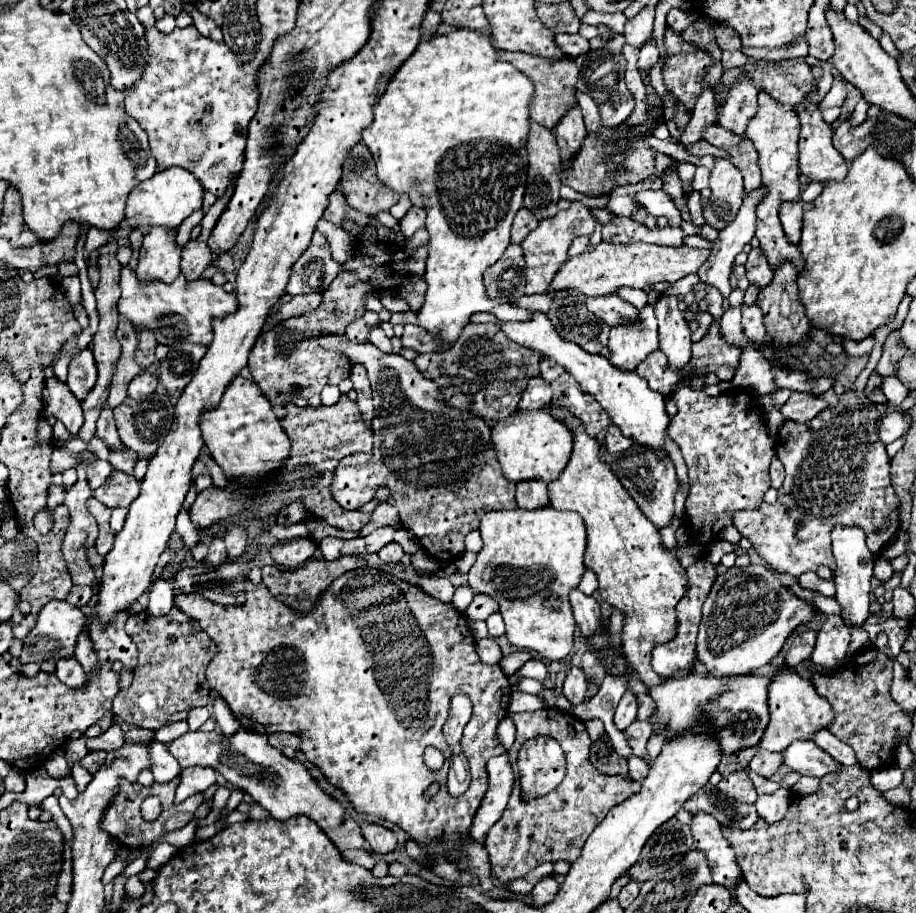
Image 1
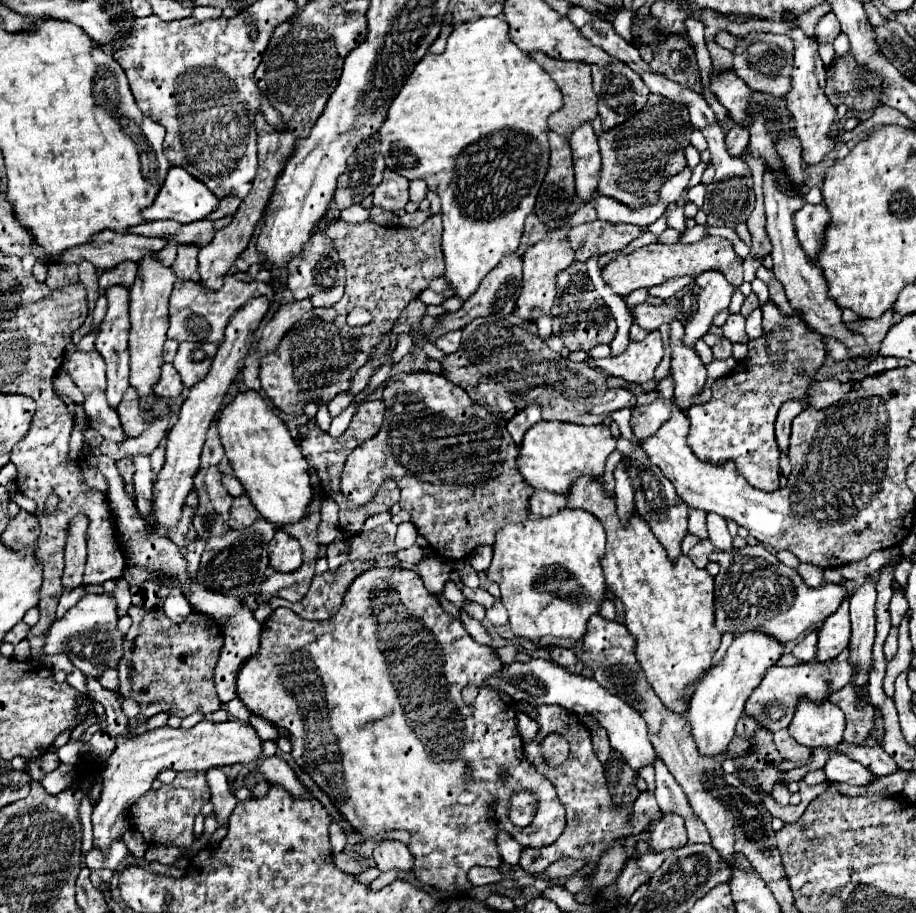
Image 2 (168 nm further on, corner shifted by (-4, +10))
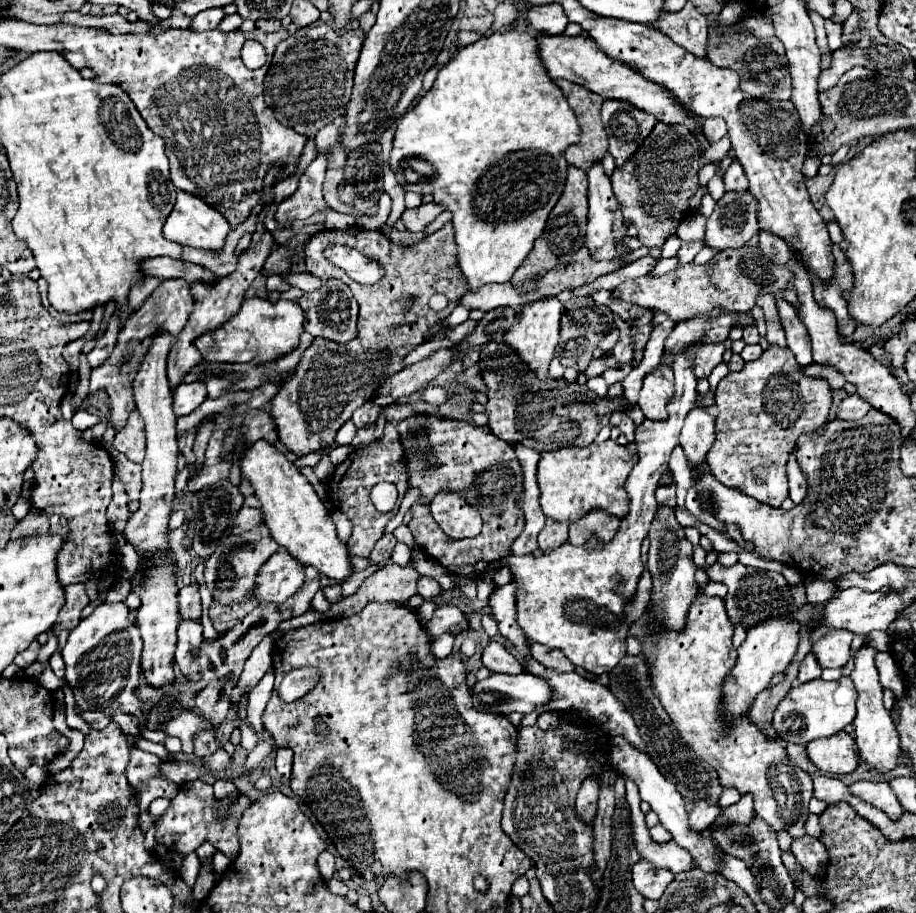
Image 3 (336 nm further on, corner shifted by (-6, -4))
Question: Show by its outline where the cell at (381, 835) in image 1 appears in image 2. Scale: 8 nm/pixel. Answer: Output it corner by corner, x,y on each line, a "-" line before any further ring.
384,840
376,844
374,862
380,872
388,872
388,870
410,872
414,868
414,856
406,848
406,844
392,842
392,840

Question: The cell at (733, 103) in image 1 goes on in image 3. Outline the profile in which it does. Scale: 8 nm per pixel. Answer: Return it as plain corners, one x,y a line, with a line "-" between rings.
732,160
730,168
724,174
724,182
726,182
726,190
748,190
746,174
742,166
738,166
738,160

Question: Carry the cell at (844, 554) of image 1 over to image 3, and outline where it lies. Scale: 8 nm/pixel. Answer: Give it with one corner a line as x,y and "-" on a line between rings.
862,644
854,654
854,670
850,674
856,690
858,690
858,702
856,702
856,718
854,718
854,738
860,752
860,760
872,766
878,772
886,772
896,766
896,756
900,752
900,738
896,732
896,726
890,718
890,712
882,706
882,684
880,674
876,668
876,648
870,644

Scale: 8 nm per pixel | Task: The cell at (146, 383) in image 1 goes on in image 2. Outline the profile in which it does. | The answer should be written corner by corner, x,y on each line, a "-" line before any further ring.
172,364
162,366
162,378
160,384
156,384
156,392
164,398
176,398
184,392
184,384
180,380
180,374

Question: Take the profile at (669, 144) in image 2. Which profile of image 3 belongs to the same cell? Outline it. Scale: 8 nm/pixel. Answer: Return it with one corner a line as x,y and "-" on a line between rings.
656,122
652,134
636,154
614,170
610,180
624,222
638,230
638,240
644,246
662,246
664,240
676,232
678,222
688,214
688,198
698,190
700,164
700,144
694,132
682,124
670,126

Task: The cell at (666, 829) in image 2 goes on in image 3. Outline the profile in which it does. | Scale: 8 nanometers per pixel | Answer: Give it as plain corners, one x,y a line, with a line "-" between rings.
688,800
686,802
686,812
688,812
688,822
690,822
690,830
694,832
702,832
704,828
708,828
718,812
720,812
720,806
714,806
714,804
708,804
706,800

